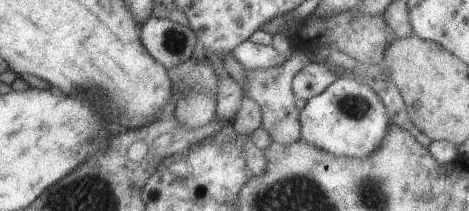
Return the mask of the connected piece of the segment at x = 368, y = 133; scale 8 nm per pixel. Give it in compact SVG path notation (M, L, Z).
M348 77L337 78L319 95L306 101L300 119L306 143L330 155L348 159L366 157L376 151L391 124L380 97L368 85Z

